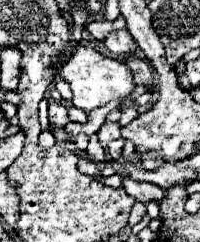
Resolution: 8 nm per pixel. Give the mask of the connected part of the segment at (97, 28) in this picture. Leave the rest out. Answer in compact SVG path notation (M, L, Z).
M118 17L116 21L92 21L92 23L88 23L88 31L98 41L104 41L108 33L118 31L118 29L124 29L124 17Z

